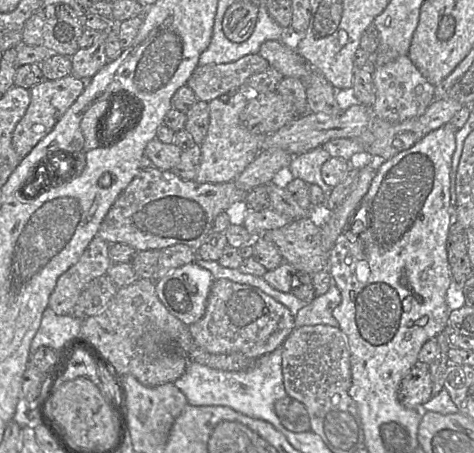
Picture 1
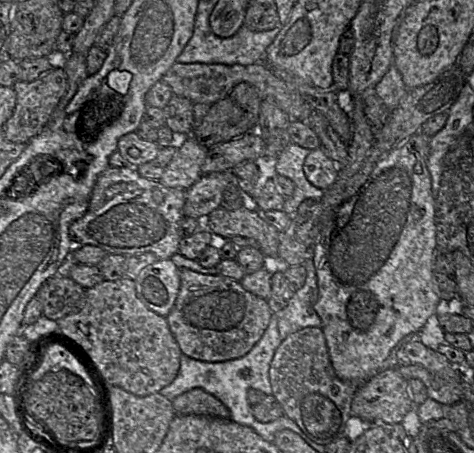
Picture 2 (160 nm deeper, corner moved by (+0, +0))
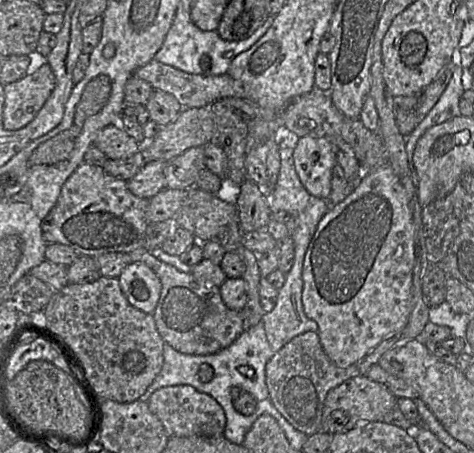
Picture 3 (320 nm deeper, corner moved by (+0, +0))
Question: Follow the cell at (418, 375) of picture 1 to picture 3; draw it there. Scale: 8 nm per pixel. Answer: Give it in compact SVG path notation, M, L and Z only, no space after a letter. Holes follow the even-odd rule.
M366 376L350 378L328 392L324 402L321 433L344 433L364 422L382 421L389 411L397 408L397 400L384 385Z

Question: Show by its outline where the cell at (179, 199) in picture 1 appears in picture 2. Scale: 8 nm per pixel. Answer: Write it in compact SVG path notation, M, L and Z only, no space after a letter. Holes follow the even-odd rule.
M108 167L97 177L86 213L70 225L70 238L75 246L97 246L112 255L150 252L155 254L158 260L169 260L179 253L179 244L184 238L182 221L185 218L185 190L169 188L159 181L144 178L134 169Z

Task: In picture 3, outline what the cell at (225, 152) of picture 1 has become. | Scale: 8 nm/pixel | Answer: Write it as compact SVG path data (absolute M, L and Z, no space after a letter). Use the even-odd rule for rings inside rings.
M161 160L147 162L133 178L126 181L129 191L139 198L150 199L164 190L166 162Z

